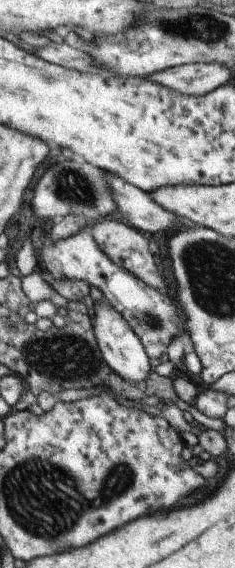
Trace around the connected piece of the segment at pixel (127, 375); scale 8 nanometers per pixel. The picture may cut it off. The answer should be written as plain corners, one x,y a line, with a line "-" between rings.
107,303
93,304
93,315
91,317
91,329
93,330
102,360
120,378
125,381
140,384
150,372
149,356
146,354
142,343
138,340
137,334
131,326
122,318
115,308

